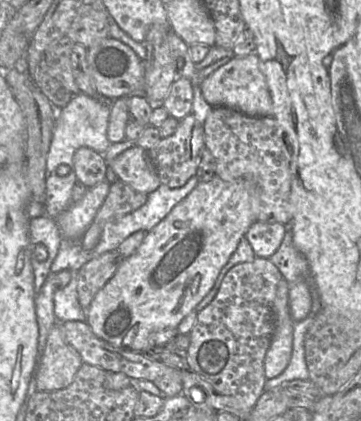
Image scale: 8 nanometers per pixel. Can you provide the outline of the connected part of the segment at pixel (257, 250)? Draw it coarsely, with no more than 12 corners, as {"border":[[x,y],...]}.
{"border":[[256,221],[245,238],[257,257],[268,259],[288,227]]}

